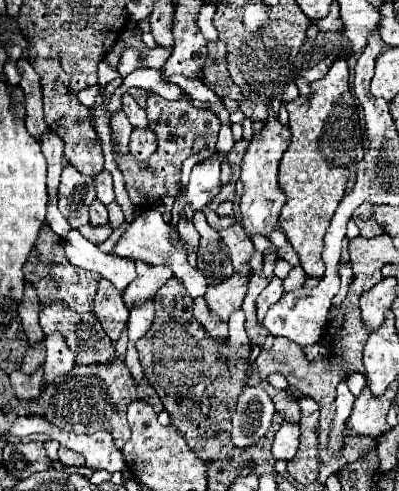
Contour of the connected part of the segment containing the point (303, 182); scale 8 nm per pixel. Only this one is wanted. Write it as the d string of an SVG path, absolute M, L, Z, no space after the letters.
M337 60L325 78L311 84L309 96L297 96L287 104L287 112L291 144L279 164L279 186L287 202L281 210L279 224L289 244L299 254L305 274L321 278L325 272L321 260L325 230L345 194L347 176L355 174L357 162L363 160L363 128L349 92L347 60Z

